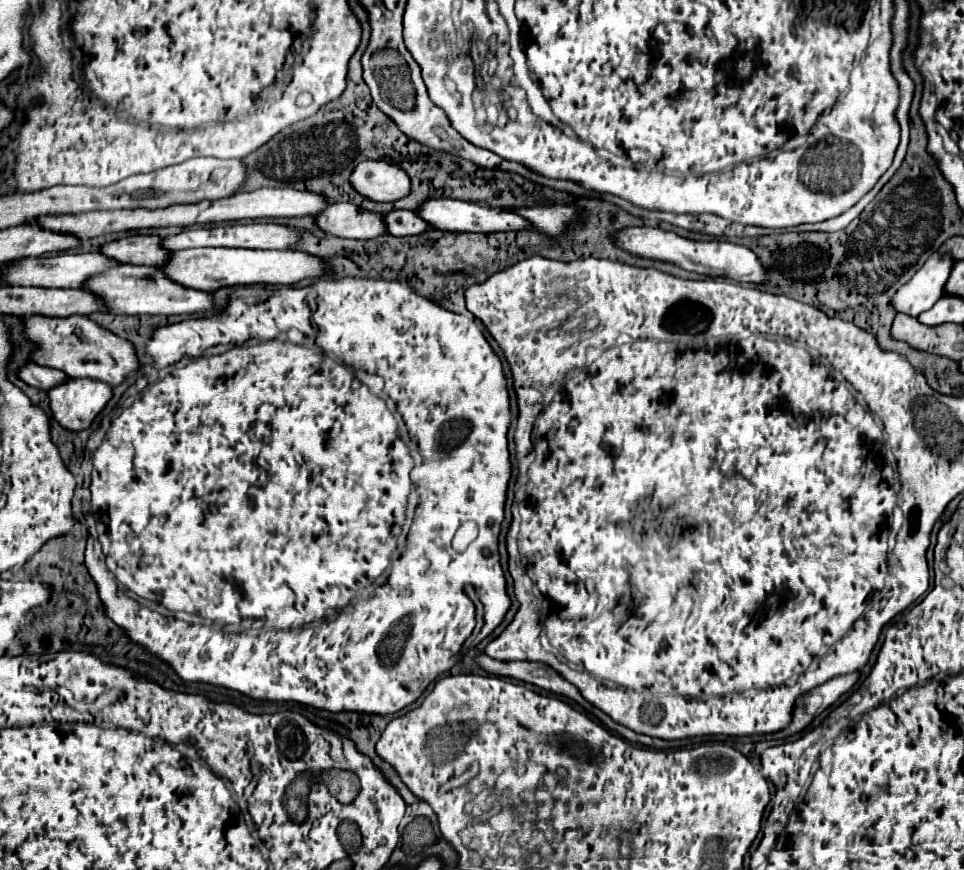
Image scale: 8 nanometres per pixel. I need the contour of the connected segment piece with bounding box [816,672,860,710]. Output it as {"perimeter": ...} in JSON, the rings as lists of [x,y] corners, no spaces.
{"perimeter":[[[852,672],[852,674],[836,676],[836,678],[828,680],[826,684],[818,686],[816,692],[822,696],[822,706],[820,706],[820,710],[828,708],[828,706],[830,706],[832,702],[836,702],[844,692],[848,692],[848,690],[856,684],[858,678],[860,678],[860,672]]]}

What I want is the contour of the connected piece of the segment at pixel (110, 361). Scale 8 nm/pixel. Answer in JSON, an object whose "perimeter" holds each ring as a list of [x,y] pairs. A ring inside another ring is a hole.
{"perimeter":[[[32,316],[26,320],[26,334],[32,342],[38,344],[32,360],[40,366],[62,370],[70,378],[90,378],[106,382],[110,386],[118,386],[130,372],[136,372],[140,368],[134,344],[106,328],[100,328],[88,316]]]}

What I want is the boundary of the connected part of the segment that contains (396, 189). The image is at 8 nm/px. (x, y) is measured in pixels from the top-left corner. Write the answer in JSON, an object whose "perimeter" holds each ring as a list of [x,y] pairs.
{"perimeter":[[[364,160],[352,172],[352,186],[366,198],[376,202],[394,202],[410,194],[412,182],[408,174],[386,160]]]}

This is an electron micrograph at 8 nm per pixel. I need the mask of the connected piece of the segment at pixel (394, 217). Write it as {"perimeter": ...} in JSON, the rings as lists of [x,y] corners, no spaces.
{"perimeter":[[[394,210],[394,212],[386,214],[384,220],[386,220],[388,234],[392,234],[392,236],[414,236],[414,234],[422,234],[428,228],[432,228],[414,210]]]}

